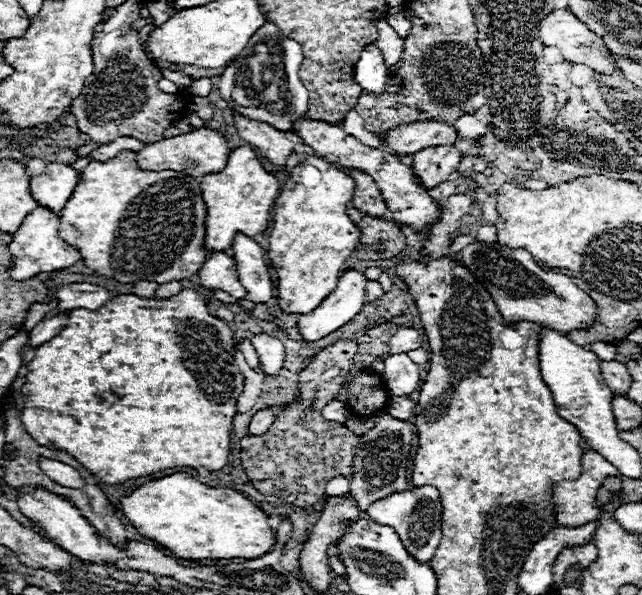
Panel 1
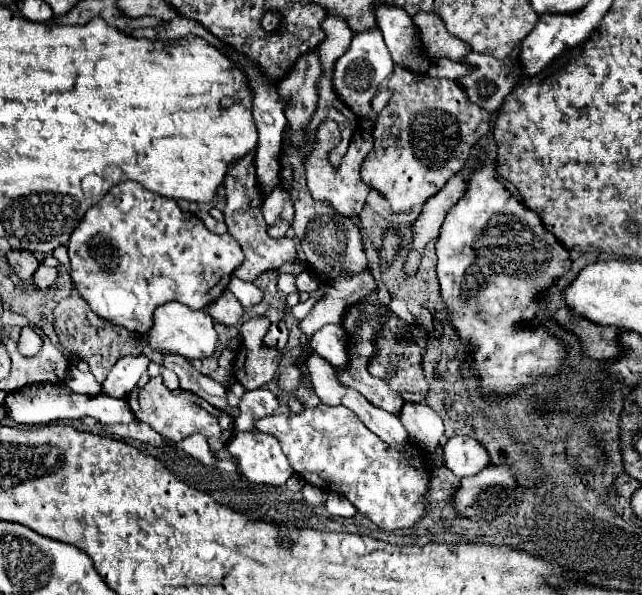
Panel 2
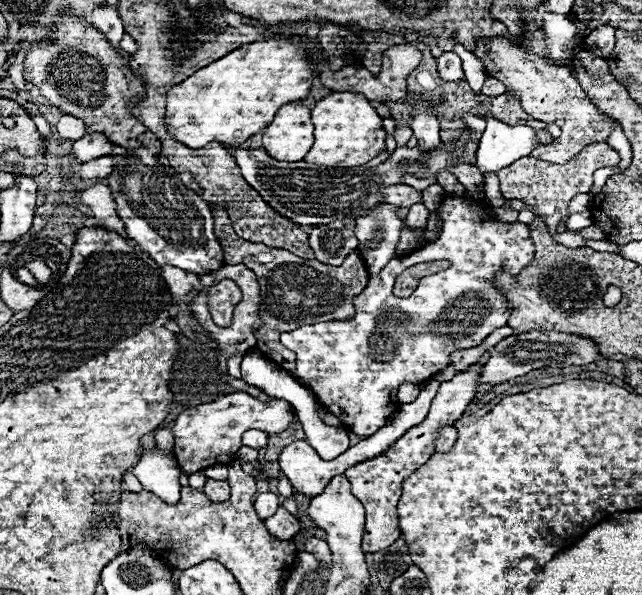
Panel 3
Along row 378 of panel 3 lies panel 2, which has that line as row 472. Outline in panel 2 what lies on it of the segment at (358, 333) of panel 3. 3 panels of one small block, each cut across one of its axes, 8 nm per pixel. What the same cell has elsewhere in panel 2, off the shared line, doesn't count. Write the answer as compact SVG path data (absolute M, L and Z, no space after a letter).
M316 406L316 408L308 408L302 412L302 416L292 416L292 414L272 414L266 418L260 418L254 422L258 430L274 434L280 444L284 454L288 456L288 460L292 462L292 468L296 470L296 474L300 474L308 484L314 484L326 492L338 492L342 496L346 496L354 508L368 516L378 528L382 530L398 530L398 528L408 528L412 526L416 520L422 518L424 510L424 492L426 492L426 484L428 484L428 468L424 468L424 452L416 452L416 448L412 448L408 444L408 456L410 460L400 460L400 454L392 448L388 448L388 444L384 444L374 432L370 432L364 422L346 406Z

